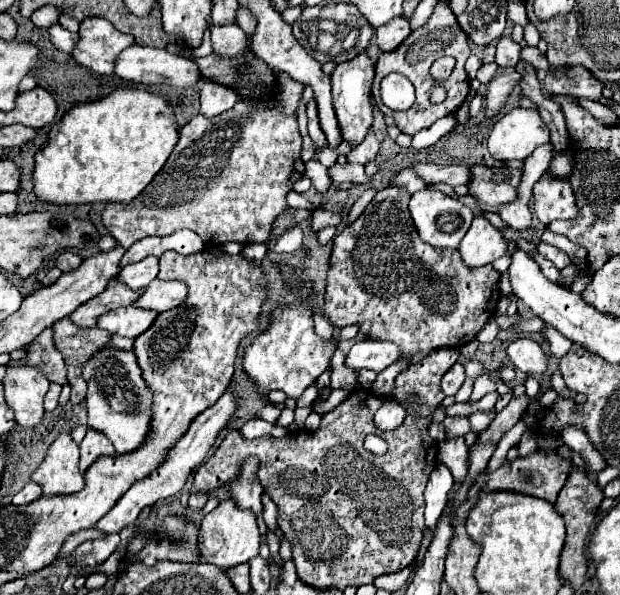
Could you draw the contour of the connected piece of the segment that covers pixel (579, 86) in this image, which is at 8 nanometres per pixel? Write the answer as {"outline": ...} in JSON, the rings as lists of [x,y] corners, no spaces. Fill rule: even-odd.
{"outline":[[[582,65],[570,67],[568,73],[558,79],[552,73],[548,73],[544,79],[544,87],[552,95],[554,93],[574,95],[590,101],[602,101],[602,89],[604,89],[602,83],[598,83],[598,79],[594,79],[594,75],[590,75],[590,71],[586,71],[586,67]]]}

